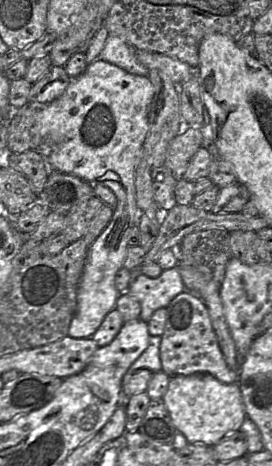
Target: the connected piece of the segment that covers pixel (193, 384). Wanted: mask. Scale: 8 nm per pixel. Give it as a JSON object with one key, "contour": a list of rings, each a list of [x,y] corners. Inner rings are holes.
{"contour":[[[206,373],[170,377],[162,399],[177,432],[182,433],[192,444],[213,447],[228,434],[238,431],[247,417],[239,385],[222,383]]]}

